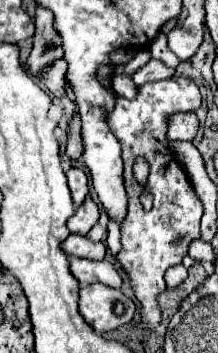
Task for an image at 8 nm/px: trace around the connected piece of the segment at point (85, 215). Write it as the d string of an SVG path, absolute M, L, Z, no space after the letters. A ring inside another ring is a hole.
M87 196L85 202L75 210L75 214L67 220L67 228L73 234L87 234L99 220L99 208L97 204Z

